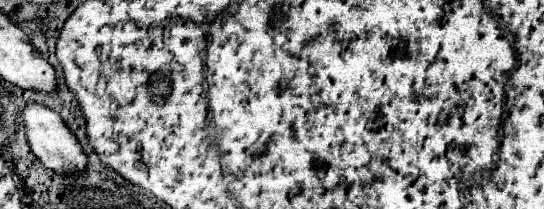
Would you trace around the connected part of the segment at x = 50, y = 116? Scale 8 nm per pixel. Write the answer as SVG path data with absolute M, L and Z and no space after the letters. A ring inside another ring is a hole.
M26 102L24 110L22 110L22 120L24 120L24 128L26 128L26 138L28 138L28 146L30 150L40 158L40 162L54 170L54 172L76 172L76 170L84 170L86 166L86 156L76 140L76 136L68 130L68 126L64 124L64 120L60 118L60 114L56 114L54 110L46 108L40 102Z

